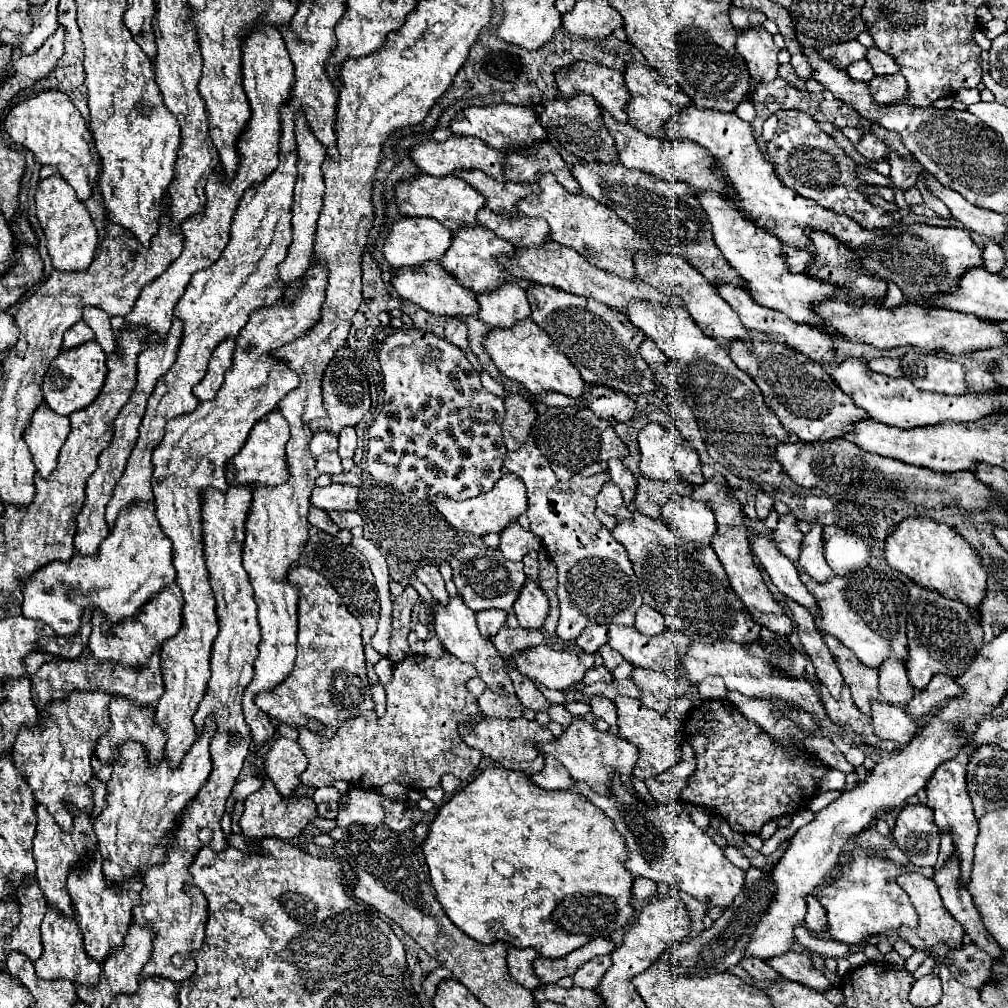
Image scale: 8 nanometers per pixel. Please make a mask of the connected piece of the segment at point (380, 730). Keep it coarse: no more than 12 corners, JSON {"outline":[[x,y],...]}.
{"outline":[[451,654],[407,656],[333,738],[299,730],[301,784],[425,790],[483,754],[483,716]]}

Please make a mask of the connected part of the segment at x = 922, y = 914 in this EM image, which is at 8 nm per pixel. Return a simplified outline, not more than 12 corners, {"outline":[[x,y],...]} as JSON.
{"outline":[[917,872],[897,878],[917,914],[901,928],[909,946],[961,948],[961,924],[947,912],[937,884]]}

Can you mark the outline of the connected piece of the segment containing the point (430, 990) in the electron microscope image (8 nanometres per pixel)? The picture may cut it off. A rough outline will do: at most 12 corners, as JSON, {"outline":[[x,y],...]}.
{"outline":[[437,968],[425,980],[423,990],[431,998],[443,980],[451,978],[447,968]]}

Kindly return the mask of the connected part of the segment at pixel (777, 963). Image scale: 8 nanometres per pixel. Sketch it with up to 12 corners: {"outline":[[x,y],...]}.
{"outline":[[807,954],[769,958],[783,978],[811,990],[833,988]]}

